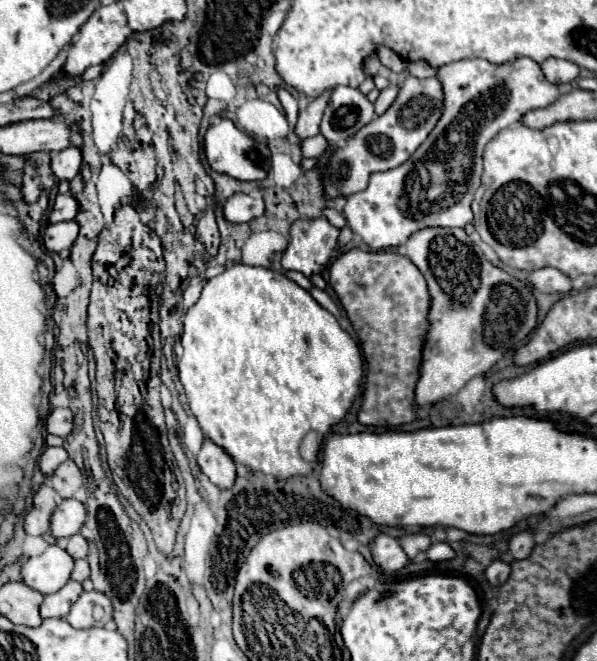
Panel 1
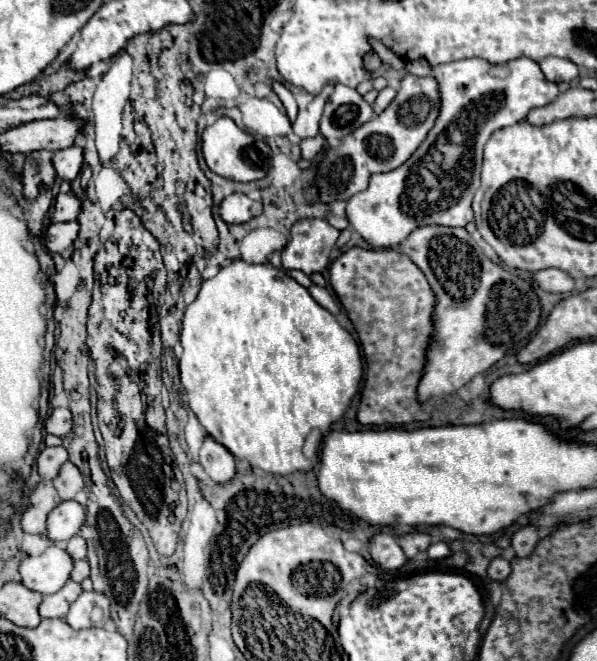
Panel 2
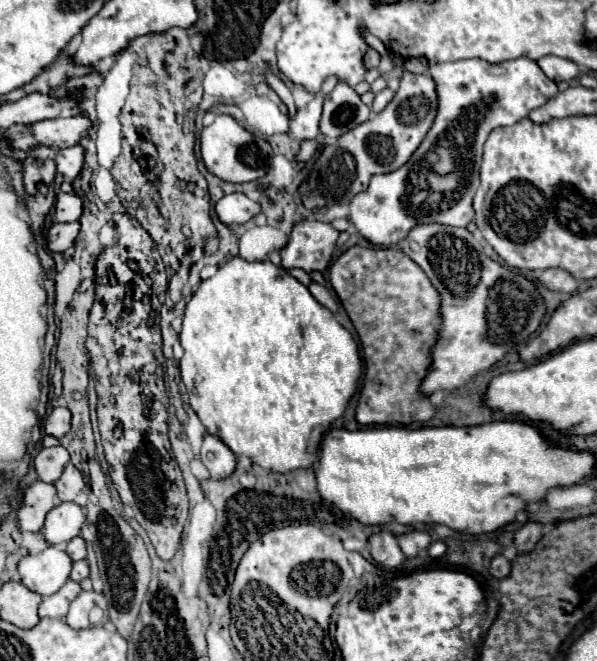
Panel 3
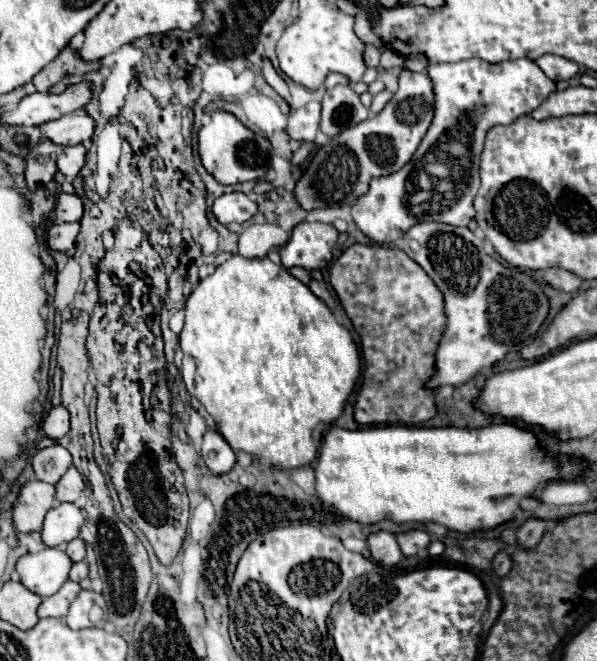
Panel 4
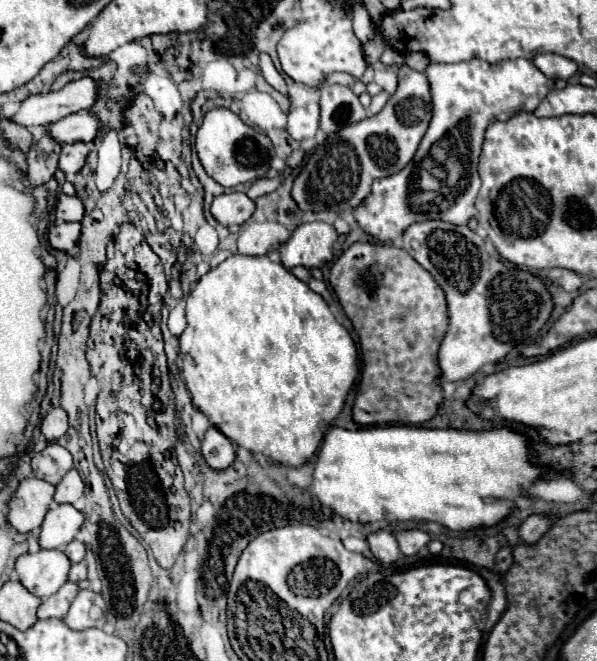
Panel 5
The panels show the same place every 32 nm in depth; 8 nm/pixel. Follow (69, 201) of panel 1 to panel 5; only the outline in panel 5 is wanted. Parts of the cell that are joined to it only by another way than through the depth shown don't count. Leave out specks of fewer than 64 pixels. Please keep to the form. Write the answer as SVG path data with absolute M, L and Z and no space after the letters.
M62 194L56 204L56 218L64 222L80 222L84 216L84 204L76 196Z

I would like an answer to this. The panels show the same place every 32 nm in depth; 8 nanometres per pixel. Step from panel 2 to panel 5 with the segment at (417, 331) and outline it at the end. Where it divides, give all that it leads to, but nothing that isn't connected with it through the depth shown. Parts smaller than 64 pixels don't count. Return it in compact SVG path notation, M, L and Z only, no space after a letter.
M354 242L332 264L330 286L360 338L362 378L352 408L354 422L418 426L430 420L444 398L438 348L448 330L446 296L434 276L402 248Z

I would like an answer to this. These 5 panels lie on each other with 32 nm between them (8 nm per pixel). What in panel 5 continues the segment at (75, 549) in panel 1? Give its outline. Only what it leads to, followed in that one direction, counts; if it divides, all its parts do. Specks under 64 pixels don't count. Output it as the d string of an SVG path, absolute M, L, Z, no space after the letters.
M72 540L72 542L66 546L64 554L68 556L68 560L70 560L72 564L76 564L76 562L82 562L82 560L84 560L84 554L86 554L86 550L84 550L84 544L82 544L82 542L78 542L78 540Z

